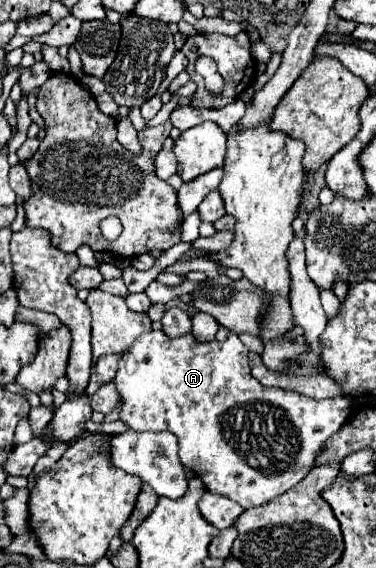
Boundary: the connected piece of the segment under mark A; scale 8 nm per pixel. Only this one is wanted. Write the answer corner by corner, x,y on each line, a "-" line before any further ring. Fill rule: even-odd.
152,330
134,343
134,349
122,355
114,379
122,397
120,419
134,431
172,431
178,437
178,455
184,467
196,473
208,491
222,493
244,509
264,505
298,485
314,467
314,457
324,441
350,417
350,397
312,399
296,391
262,385
250,375
248,349
236,333
230,333
224,343
200,343
192,333
182,337
164,335
162,330

